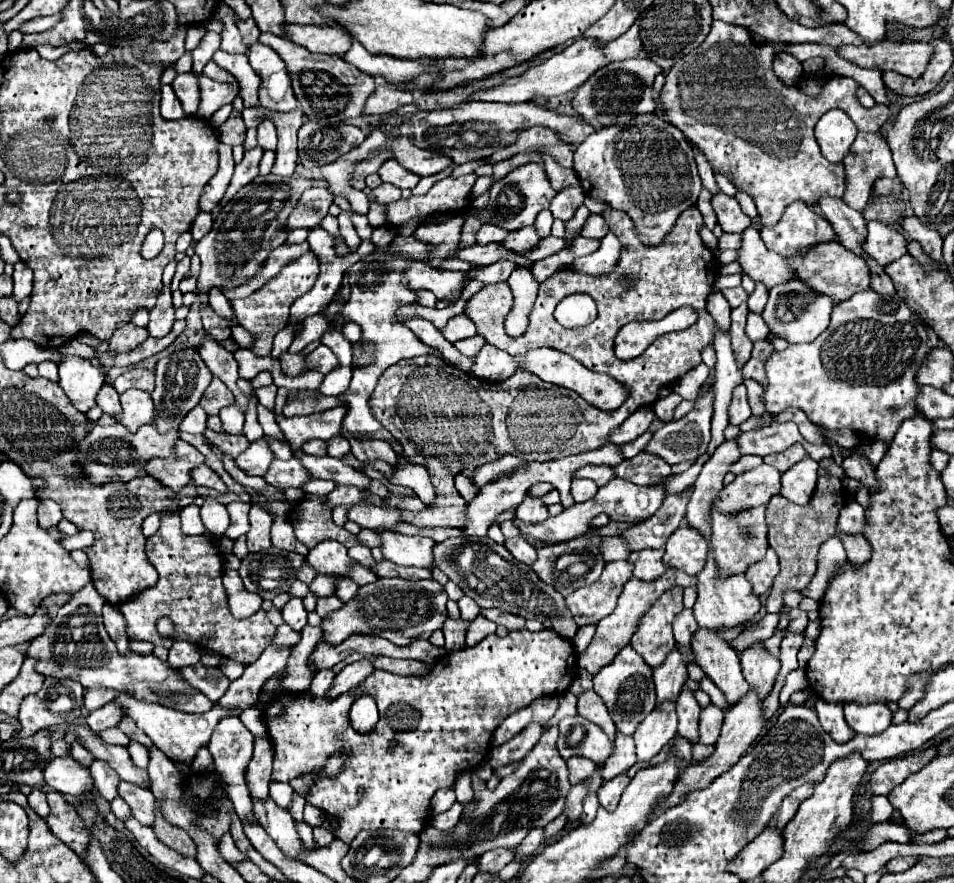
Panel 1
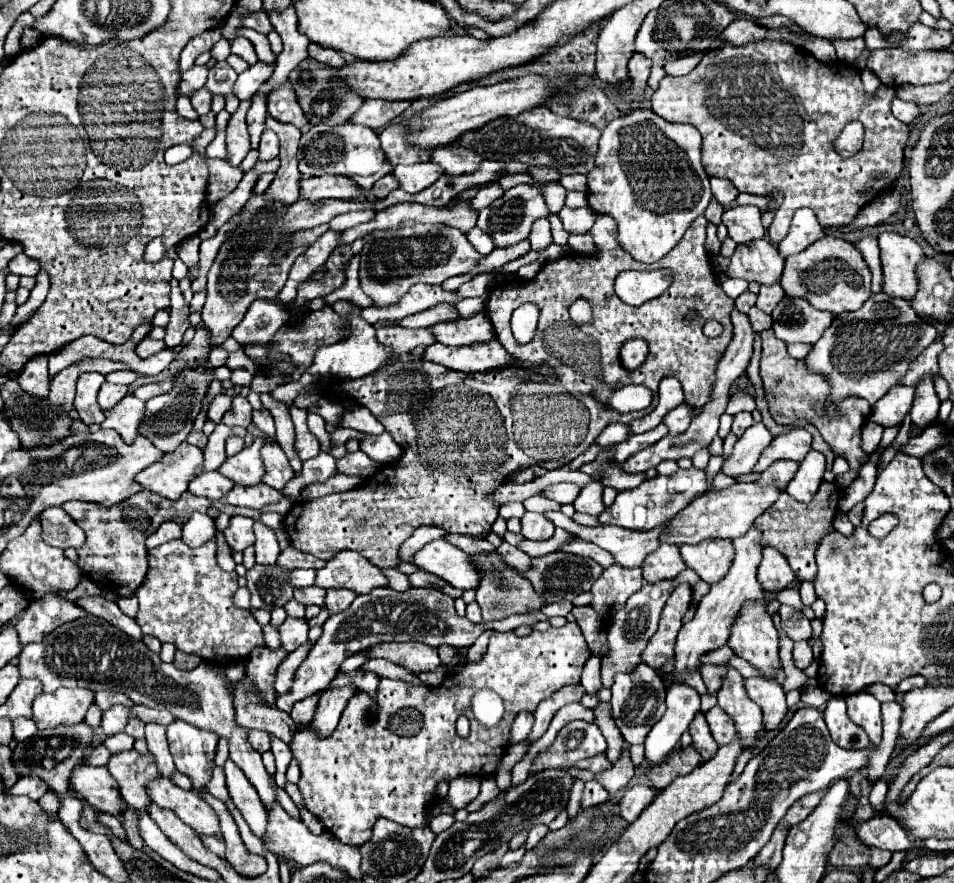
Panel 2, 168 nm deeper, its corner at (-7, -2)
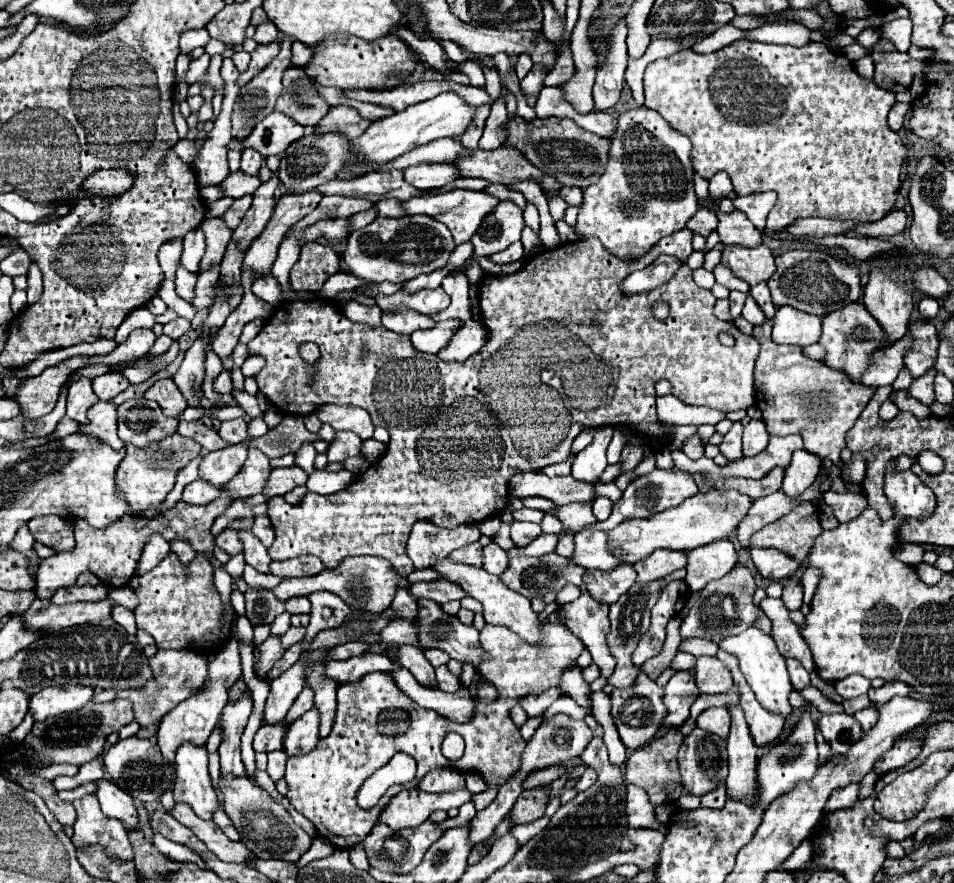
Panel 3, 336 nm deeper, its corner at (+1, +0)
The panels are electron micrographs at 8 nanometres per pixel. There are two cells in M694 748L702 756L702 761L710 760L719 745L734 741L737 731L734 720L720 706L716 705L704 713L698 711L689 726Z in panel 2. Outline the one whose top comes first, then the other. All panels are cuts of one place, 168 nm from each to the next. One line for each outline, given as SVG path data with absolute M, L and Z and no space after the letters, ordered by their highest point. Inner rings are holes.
M713 706L705 716L713 740L718 745L730 744L734 741L737 735L734 720L720 706Z
M703 711L696 713L694 720L689 726L689 734L692 737L694 748L702 756L702 761L713 758L719 745L713 740Z

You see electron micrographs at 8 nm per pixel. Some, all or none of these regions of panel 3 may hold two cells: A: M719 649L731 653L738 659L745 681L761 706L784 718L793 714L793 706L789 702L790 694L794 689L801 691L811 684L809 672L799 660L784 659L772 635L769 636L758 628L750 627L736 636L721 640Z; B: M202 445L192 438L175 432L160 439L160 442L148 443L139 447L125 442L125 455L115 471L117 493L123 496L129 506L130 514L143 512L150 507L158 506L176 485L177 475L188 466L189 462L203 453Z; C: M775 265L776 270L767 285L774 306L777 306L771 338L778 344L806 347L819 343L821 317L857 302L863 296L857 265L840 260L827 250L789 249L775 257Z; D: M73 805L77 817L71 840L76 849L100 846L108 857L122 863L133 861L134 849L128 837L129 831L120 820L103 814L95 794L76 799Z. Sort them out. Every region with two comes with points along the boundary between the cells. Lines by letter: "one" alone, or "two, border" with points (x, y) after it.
A: two, border (785, 659), (790, 683), (795, 688)
B: one
C: two, border (777, 308), (790, 305), (820, 317)
D: one

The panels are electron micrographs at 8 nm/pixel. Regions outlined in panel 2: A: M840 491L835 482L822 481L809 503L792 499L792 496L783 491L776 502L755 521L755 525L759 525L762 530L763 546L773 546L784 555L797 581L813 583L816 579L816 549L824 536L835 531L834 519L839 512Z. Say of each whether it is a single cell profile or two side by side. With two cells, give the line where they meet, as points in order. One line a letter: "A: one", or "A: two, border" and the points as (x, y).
A: one

